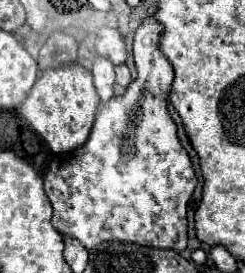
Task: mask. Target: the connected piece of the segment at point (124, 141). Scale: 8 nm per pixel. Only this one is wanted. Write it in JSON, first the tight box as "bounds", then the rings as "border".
{"bounds":[44,18,196,250],"border":[[[146,18],[134,36],[134,60],[138,68],[138,78],[126,88],[122,96],[114,96],[102,102],[96,112],[96,122],[90,138],[84,146],[74,152],[54,156],[48,172],[44,174],[46,196],[54,206],[52,226],[72,240],[78,240],[86,250],[96,248],[108,240],[134,242],[150,248],[186,248],[186,228],[188,228],[188,200],[196,188],[196,174],[188,152],[182,148],[176,124],[168,114],[168,90],[174,80],[170,62],[158,52],[158,34],[162,28],[154,18]]]}

